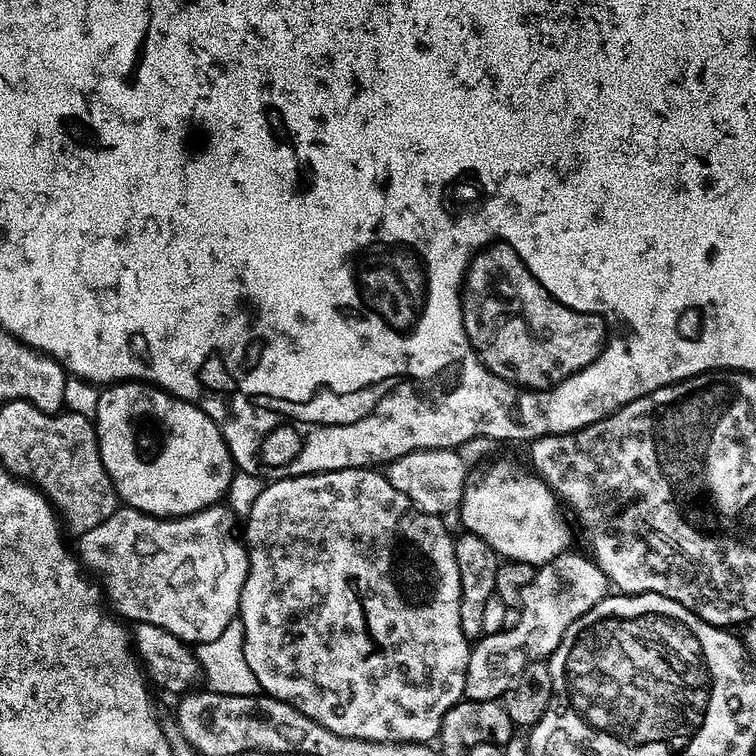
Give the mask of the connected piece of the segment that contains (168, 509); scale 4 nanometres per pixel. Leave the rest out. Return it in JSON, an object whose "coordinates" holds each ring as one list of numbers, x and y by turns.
{"coordinates":[[121,382,119,384,107,385,100,392,100,404,97,406,97,414,94,419,96,433,99,436,102,462,113,480,116,493,119,499,129,508,137,508,148,516,189,516,198,510,208,508,211,504,221,503,225,499,228,487,234,475,234,465,232,455,226,446,226,442,220,433,220,427,208,417,201,408,195,408,192,404,180,400,177,396,171,396,162,388,157,388,154,384,147,382]]}

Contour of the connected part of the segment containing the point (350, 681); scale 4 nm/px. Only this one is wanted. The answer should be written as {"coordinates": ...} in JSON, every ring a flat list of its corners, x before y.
{"coordinates":[[343,468,337,472,315,472,309,476,287,476,284,480,274,480,265,483,262,494,258,494,256,500,251,501,248,512,248,525,243,525,242,536,246,541,248,549,248,577,242,586,242,598,240,599,240,610,238,613,238,623,244,630,244,657,246,666,254,670,254,678,258,678,260,692,265,696,272,696,280,699,284,703,289,703,302,714,312,718,314,722,321,723,334,734,344,735,346,738,370,739,374,742,390,743,422,743,427,744,435,741,440,735,442,718,461,700,465,699,464,687,466,686,466,674,468,673,468,653,470,651,470,641,462,634,462,622,460,621,460,579,458,578,458,562,454,558,454,536,448,533,448,528,443,523,441,517,431,516,425,512,420,512,408,503,406,494,394,490,390,486,387,475,383,471,371,468]]}

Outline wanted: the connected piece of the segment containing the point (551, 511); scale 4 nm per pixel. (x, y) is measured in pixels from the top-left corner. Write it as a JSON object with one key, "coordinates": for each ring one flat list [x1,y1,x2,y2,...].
{"coordinates":[[508,460,491,464,477,480,469,479,464,486,458,505,463,531,485,540,504,560,539,566,565,555,571,549,568,547,572,544,573,525,548,485,531,471,515,468]]}

